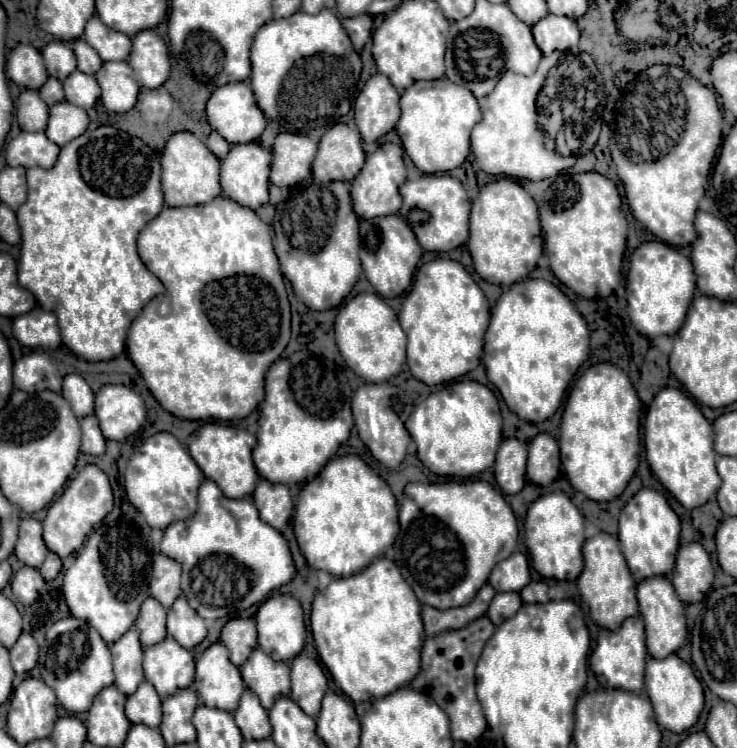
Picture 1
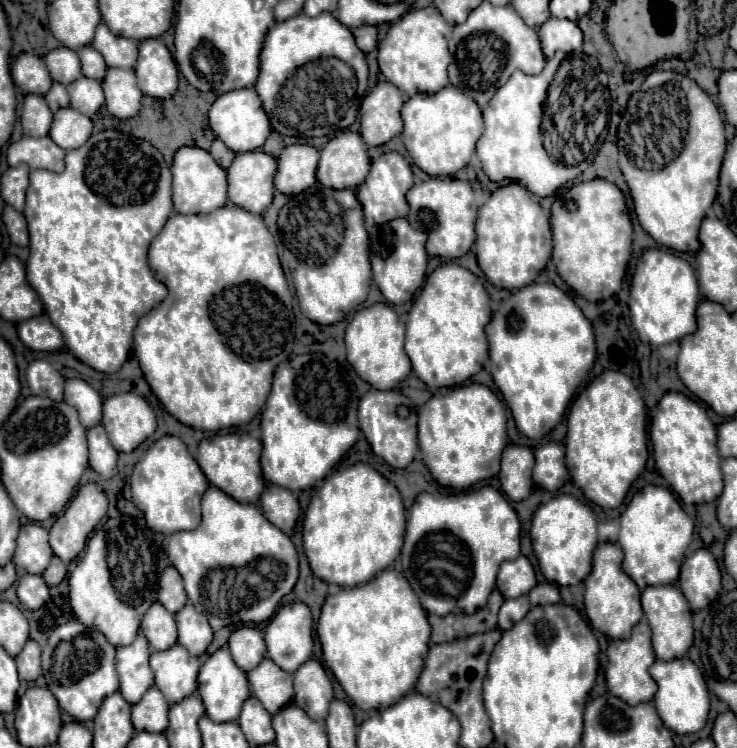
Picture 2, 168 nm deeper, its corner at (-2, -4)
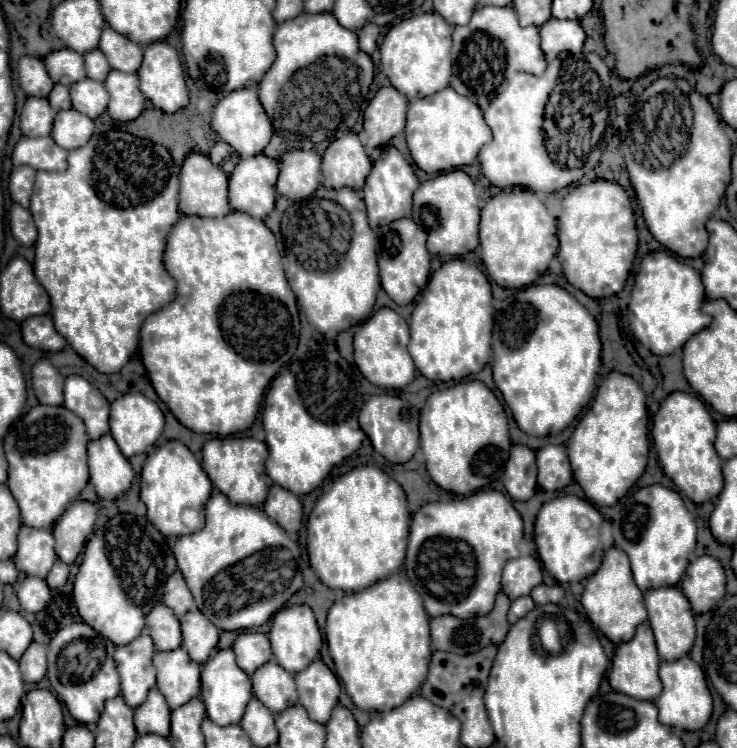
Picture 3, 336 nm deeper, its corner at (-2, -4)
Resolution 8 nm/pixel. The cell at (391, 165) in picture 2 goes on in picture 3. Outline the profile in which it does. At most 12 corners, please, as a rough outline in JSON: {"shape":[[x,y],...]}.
{"shape":[[387,146],[373,164],[363,200],[371,228],[411,216],[419,180]]}

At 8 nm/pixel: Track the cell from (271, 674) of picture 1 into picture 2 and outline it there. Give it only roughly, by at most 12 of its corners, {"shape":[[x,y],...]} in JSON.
{"shape":[[265,658],[247,674],[269,714],[293,700],[293,678]]}

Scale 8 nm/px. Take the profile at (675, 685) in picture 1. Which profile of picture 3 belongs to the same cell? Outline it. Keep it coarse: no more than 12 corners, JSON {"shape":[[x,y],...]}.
{"shape":[[689,656],[661,662],[661,724],[701,730],[713,710]]}

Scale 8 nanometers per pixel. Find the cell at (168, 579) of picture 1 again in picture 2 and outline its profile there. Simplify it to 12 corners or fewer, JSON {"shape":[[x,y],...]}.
{"shape":[[165,568],[157,600],[177,612],[187,596],[179,572]]}

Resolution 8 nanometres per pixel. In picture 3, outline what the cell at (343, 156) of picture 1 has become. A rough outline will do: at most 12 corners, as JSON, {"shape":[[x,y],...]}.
{"shape":[[357,134],[329,144],[323,186],[361,190],[371,170]]}

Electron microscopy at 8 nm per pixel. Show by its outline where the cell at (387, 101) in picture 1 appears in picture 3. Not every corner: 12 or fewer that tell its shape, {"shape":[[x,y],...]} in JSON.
{"shape":[[383,86],[363,114],[367,146],[405,130],[407,98]]}

